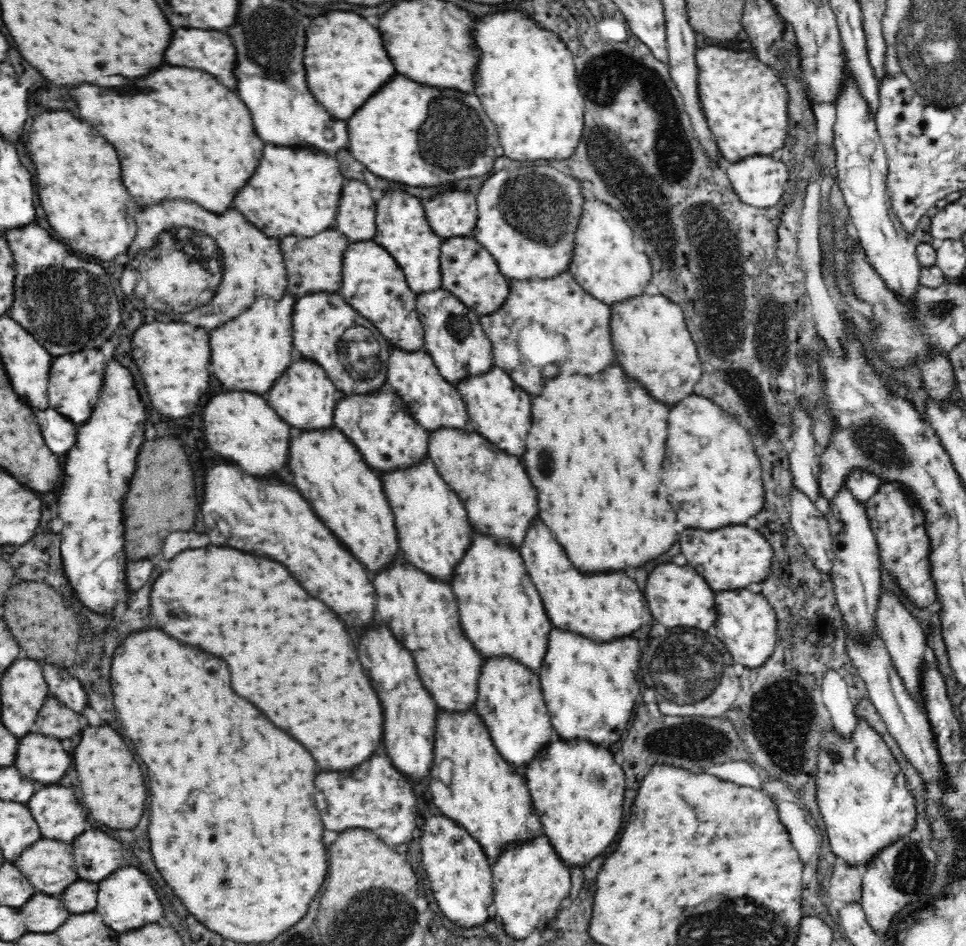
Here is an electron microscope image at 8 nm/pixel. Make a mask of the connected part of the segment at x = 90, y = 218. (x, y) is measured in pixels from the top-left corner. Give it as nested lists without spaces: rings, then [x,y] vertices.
[[[66,110],[36,116],[30,132],[30,158],[36,168],[36,188],[50,226],[76,252],[114,260],[136,236],[136,210],[122,184],[118,154],[90,124]]]

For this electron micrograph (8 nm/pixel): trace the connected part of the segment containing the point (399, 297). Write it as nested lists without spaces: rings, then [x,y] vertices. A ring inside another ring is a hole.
[[[369,240],[350,243],[343,260],[340,295],[358,314],[368,319],[392,348],[418,352],[425,348],[424,329],[417,313],[416,293],[409,290],[404,271],[384,248]]]

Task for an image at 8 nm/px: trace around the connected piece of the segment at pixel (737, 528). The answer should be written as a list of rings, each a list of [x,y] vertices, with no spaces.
[[[734,524],[734,526],[724,526],[720,530],[710,530],[710,532],[704,532],[700,528],[698,530],[688,528],[682,532],[680,544],[688,564],[706,578],[706,582],[714,592],[748,588],[752,582],[766,580],[772,568],[772,556],[774,556],[772,546],[760,532],[748,526]]]

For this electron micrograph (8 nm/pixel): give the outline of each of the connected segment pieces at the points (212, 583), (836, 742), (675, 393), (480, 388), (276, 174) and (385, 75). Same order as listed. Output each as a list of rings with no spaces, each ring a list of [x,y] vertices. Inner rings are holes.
[[[206,546],[206,548],[180,552],[178,556],[174,556],[168,562],[168,568],[156,578],[156,582],[152,584],[152,594],[149,597],[150,616],[156,620],[156,628],[162,628],[168,636],[174,636],[182,644],[198,646],[204,652],[210,652],[214,656],[224,658],[228,662],[228,668],[230,668],[234,692],[238,696],[246,698],[248,702],[252,702],[254,706],[258,706],[268,716],[268,720],[274,722],[274,726],[278,726],[284,732],[288,732],[290,736],[294,736],[314,756],[318,766],[322,766],[324,770],[354,768],[354,766],[362,764],[364,760],[368,760],[374,754],[374,750],[380,746],[380,742],[382,742],[380,732],[382,732],[382,726],[384,726],[380,700],[378,700],[368,676],[362,670],[362,664],[356,656],[356,646],[354,646],[348,630],[334,616],[334,612],[330,612],[330,608],[326,608],[320,600],[310,598],[308,592],[290,576],[290,572],[280,562],[272,562],[272,560],[266,560],[266,558],[260,558],[260,556],[250,556],[250,554],[238,552],[234,548],[218,548],[218,546]]]
[[[864,719],[858,721],[851,739],[840,737],[830,726],[830,731],[820,738],[818,749],[817,763],[820,770],[816,773],[817,802],[830,834],[828,848],[834,857],[842,858],[845,864],[865,868],[879,852],[898,843],[898,840],[904,840],[915,830],[917,813],[913,794],[906,787],[905,774],[892,751]]]
[[[638,296],[611,306],[610,328],[616,360],[622,370],[638,380],[654,400],[676,404],[694,392],[700,380],[700,360],[696,354],[682,309],[664,296]]]
[[[492,367],[486,374],[462,379],[456,387],[466,403],[469,418],[466,430],[482,435],[492,446],[500,448],[506,454],[522,458],[532,424],[530,396],[520,386],[516,386],[508,374],[496,367]]]
[[[266,146],[262,160],[258,164],[256,176],[252,176],[250,184],[246,184],[234,198],[234,208],[240,210],[246,220],[250,220],[258,230],[262,230],[268,238],[284,238],[284,236],[318,236],[320,232],[335,228],[339,200],[346,178],[339,169],[335,157],[316,154],[306,148],[274,148]]]
[[[330,12],[312,20],[312,26],[306,32],[306,50],[304,50],[304,66],[310,92],[316,100],[338,120],[348,120],[370,96],[374,96],[386,82],[390,82],[396,74],[394,64],[390,62],[380,32],[372,28],[362,16],[354,12]]]

